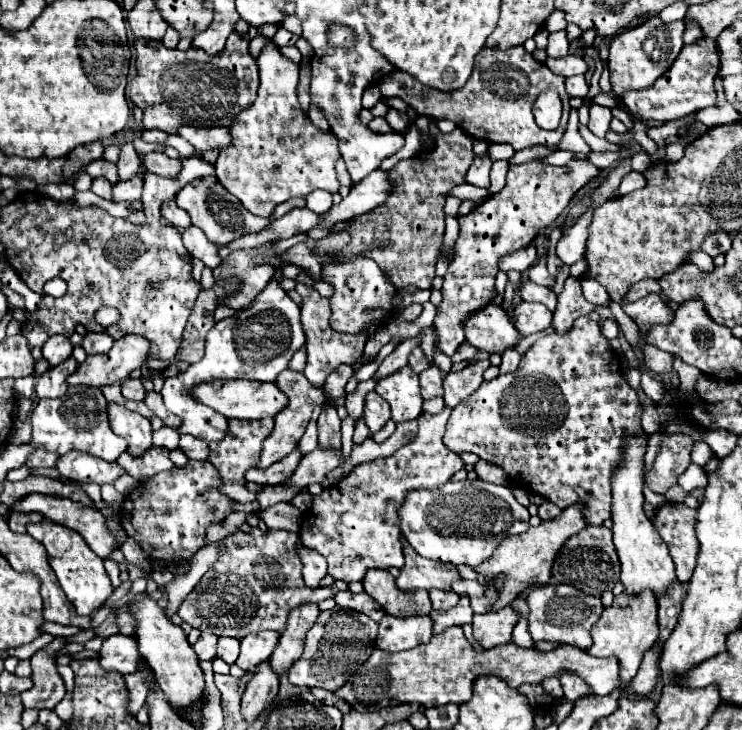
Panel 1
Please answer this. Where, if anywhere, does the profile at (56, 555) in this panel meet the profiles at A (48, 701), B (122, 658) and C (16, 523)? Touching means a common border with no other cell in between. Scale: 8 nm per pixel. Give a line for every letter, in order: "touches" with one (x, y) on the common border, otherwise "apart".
A: apart
B: apart
C: touches (32, 522)

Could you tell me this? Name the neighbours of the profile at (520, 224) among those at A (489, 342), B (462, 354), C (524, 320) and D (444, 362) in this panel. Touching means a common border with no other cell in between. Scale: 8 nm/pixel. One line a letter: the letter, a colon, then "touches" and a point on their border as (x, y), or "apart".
A: touches (470, 317)
B: touches (458, 347)
C: apart
D: touches (438, 345)

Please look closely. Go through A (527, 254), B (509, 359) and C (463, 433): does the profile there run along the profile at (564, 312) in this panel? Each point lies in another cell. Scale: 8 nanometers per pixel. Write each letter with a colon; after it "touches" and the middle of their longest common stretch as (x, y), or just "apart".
A: apart
B: apart
C: touches (573, 324)

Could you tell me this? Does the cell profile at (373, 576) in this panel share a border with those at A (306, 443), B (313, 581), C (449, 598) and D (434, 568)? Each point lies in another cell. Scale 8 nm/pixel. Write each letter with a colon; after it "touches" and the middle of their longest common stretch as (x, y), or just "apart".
A: apart
B: apart
C: touches (430, 599)
D: touches (410, 589)

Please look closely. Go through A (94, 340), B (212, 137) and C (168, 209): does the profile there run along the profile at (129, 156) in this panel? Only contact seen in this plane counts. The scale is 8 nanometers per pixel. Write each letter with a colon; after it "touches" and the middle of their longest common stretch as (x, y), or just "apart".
A: apart
B: apart
C: apart

